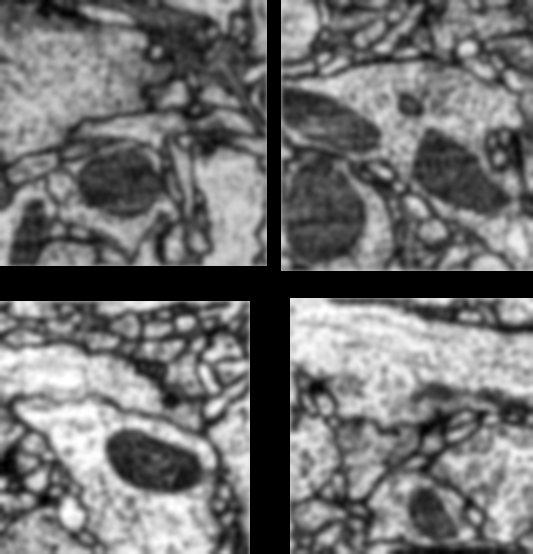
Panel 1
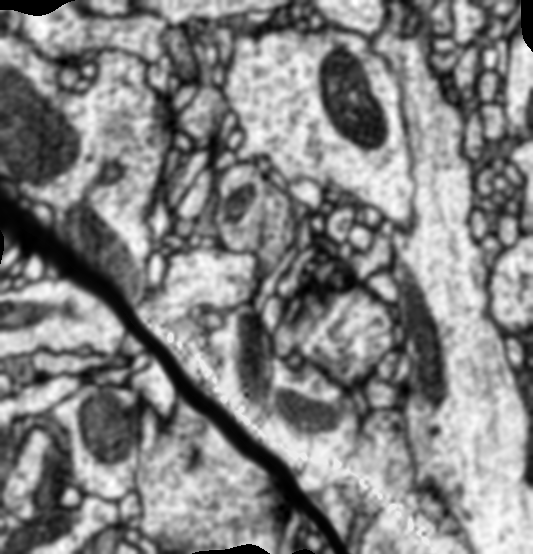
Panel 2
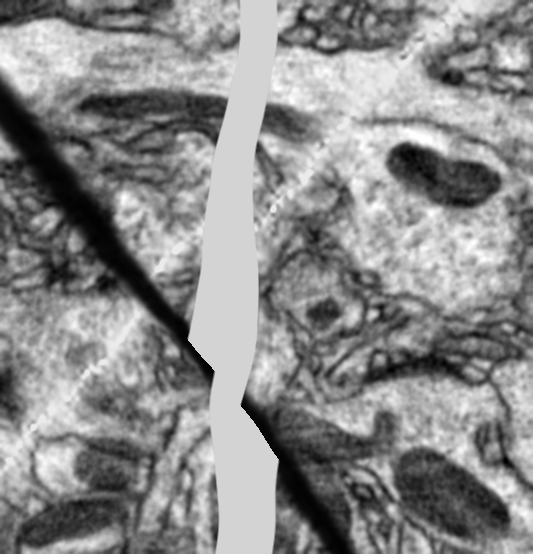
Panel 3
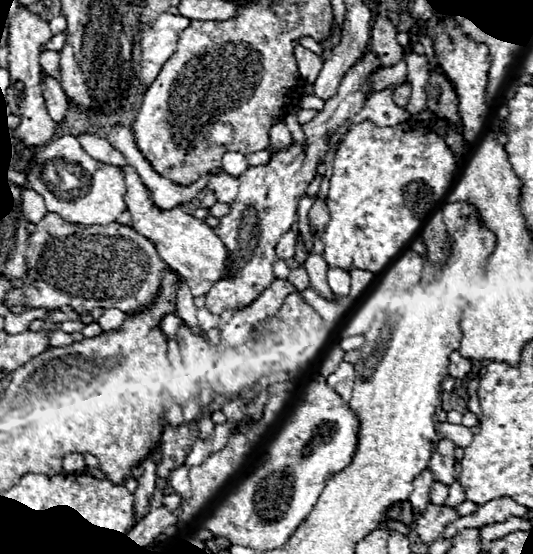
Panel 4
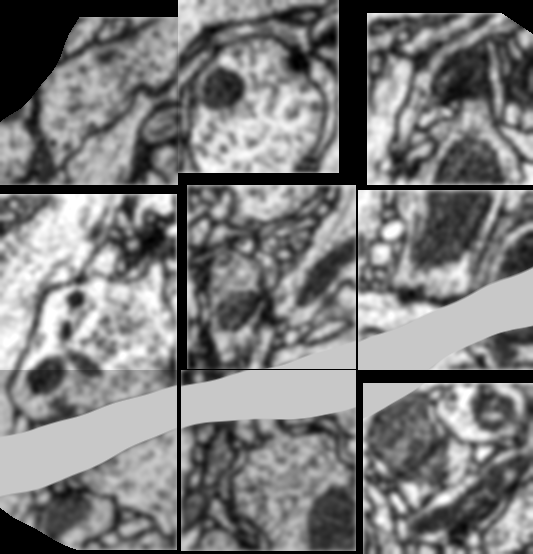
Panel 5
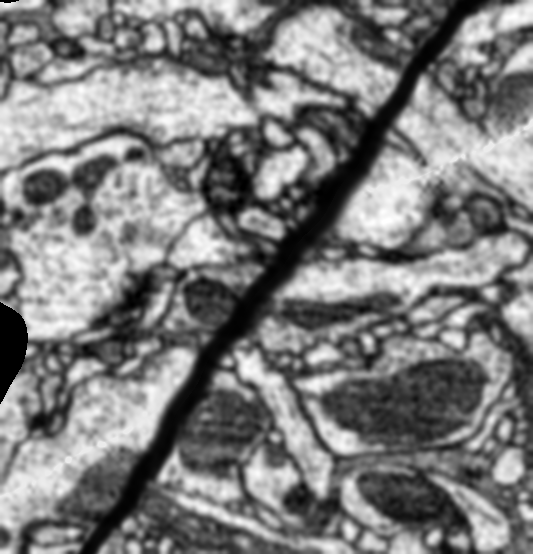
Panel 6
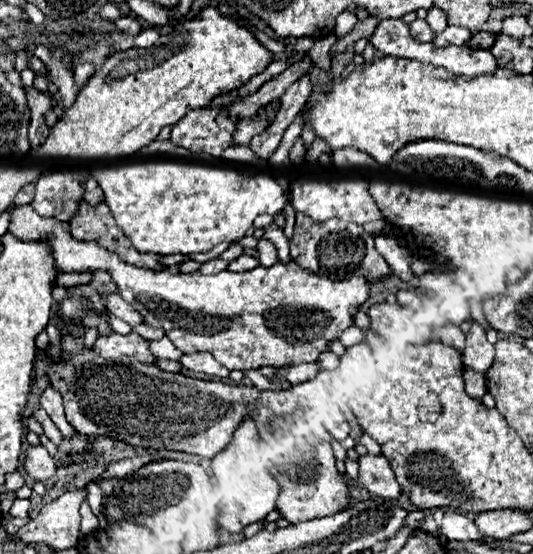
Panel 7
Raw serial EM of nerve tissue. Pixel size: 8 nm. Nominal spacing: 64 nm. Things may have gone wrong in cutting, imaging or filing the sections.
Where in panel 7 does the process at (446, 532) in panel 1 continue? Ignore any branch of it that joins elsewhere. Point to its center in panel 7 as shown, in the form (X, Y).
(161, 185)

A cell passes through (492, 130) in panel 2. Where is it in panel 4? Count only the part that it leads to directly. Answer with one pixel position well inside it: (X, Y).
(438, 496)

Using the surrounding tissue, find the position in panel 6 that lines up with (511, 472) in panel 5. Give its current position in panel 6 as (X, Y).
(253, 548)

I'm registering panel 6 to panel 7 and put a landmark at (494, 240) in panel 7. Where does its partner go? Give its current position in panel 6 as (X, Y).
(60, 288)

